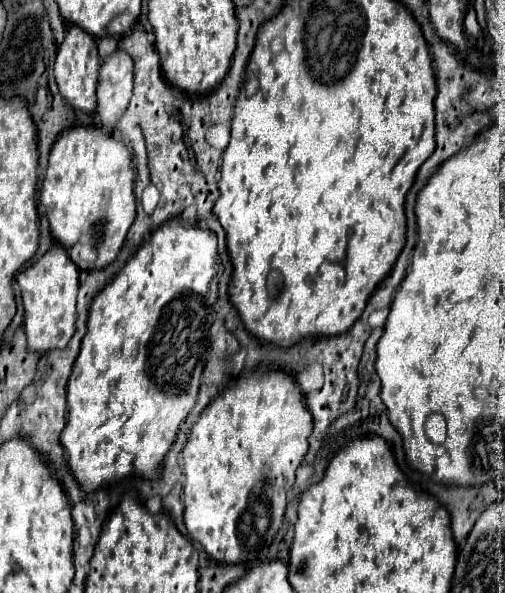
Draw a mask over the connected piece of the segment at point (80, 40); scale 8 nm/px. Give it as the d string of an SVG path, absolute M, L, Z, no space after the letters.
M70 24L66 30L66 38L60 44L56 64L54 64L54 76L56 84L60 88L60 94L68 102L70 108L82 110L82 112L94 112L96 110L96 82L98 82L98 68L100 58L96 50L96 38L82 28Z

